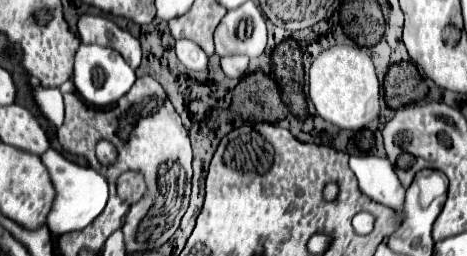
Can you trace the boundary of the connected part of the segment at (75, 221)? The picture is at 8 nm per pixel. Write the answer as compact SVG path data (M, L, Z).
M48 149L40 157L42 157L42 163L46 165L50 179L54 183L54 189L56 189L56 201L48 215L50 233L54 237L60 237L64 233L80 231L86 225L90 225L102 213L102 209L108 201L108 183L106 183L104 175L94 171L92 167L80 167L80 165L68 161L64 155L60 155L54 149Z

